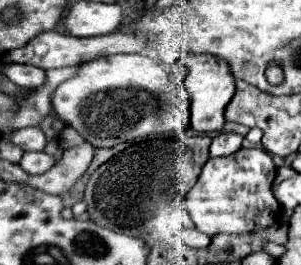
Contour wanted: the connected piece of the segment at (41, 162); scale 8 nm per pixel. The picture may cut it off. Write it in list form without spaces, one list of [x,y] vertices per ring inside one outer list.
[[[45,151],[25,153],[19,165],[21,165],[21,169],[27,171],[29,175],[41,175],[41,173],[47,173],[47,171],[55,165],[55,157],[47,155]]]

